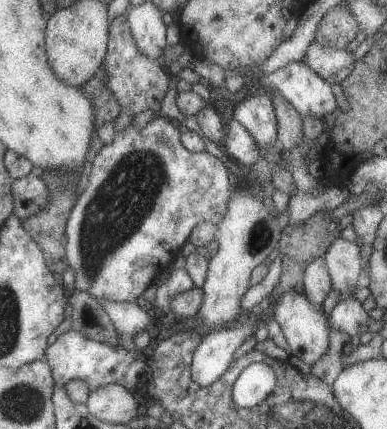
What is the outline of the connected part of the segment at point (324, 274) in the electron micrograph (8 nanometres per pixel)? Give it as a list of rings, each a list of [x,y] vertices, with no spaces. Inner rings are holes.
[[[323,257],[311,260],[303,272],[303,293],[316,306],[320,306],[332,290],[331,280]]]

